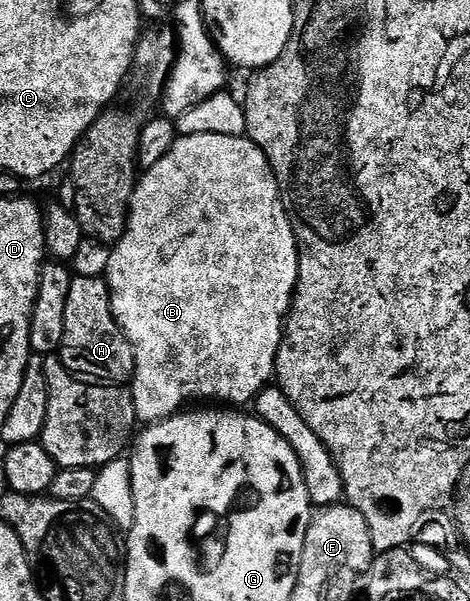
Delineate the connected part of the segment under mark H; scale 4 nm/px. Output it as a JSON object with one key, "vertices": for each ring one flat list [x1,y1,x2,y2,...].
{"vertices":[[69,306,65,317,64,340,60,343,58,358,73,375,105,385,131,384,136,372,134,349,107,306]]}

